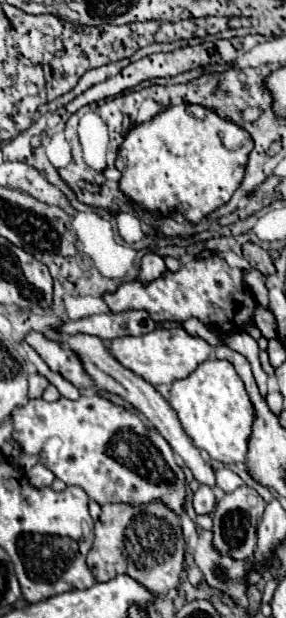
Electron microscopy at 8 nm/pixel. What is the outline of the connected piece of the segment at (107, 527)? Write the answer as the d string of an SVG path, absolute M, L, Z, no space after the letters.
M150 503L142 507L106 505L94 527L94 545L86 563L98 581L112 579L114 575L130 575L138 583L146 583L156 595L166 595L168 589L178 585L178 573L184 569L184 537L180 519L162 507Z

